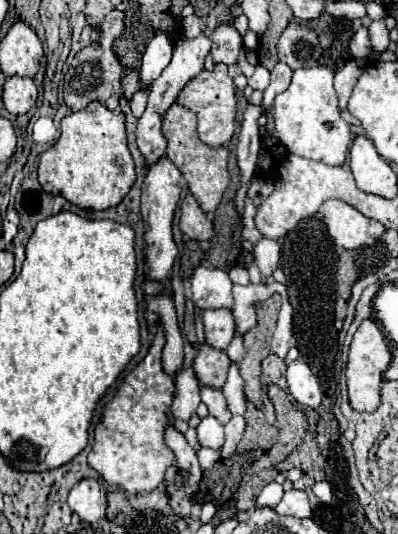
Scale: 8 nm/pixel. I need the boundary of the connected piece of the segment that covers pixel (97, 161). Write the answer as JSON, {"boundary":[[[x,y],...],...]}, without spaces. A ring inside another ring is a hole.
{"boundary":[[[92,102],[80,112],[62,118],[60,138],[40,154],[38,182],[46,194],[60,194],[82,210],[108,210],[118,206],[136,180],[134,160],[126,146],[124,116]]]}

